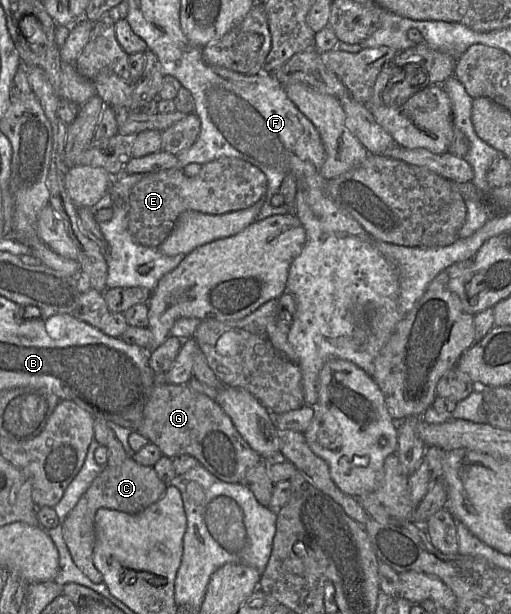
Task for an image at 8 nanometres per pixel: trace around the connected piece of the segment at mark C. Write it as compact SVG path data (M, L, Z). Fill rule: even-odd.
M128 457L121 465L104 467L93 479L91 485L81 496L76 506L62 523L64 540L77 567L94 583L103 583L103 575L93 563L93 551L96 541L95 514L100 508L113 509L128 514L137 514L160 500L167 489L153 467L144 466Z

